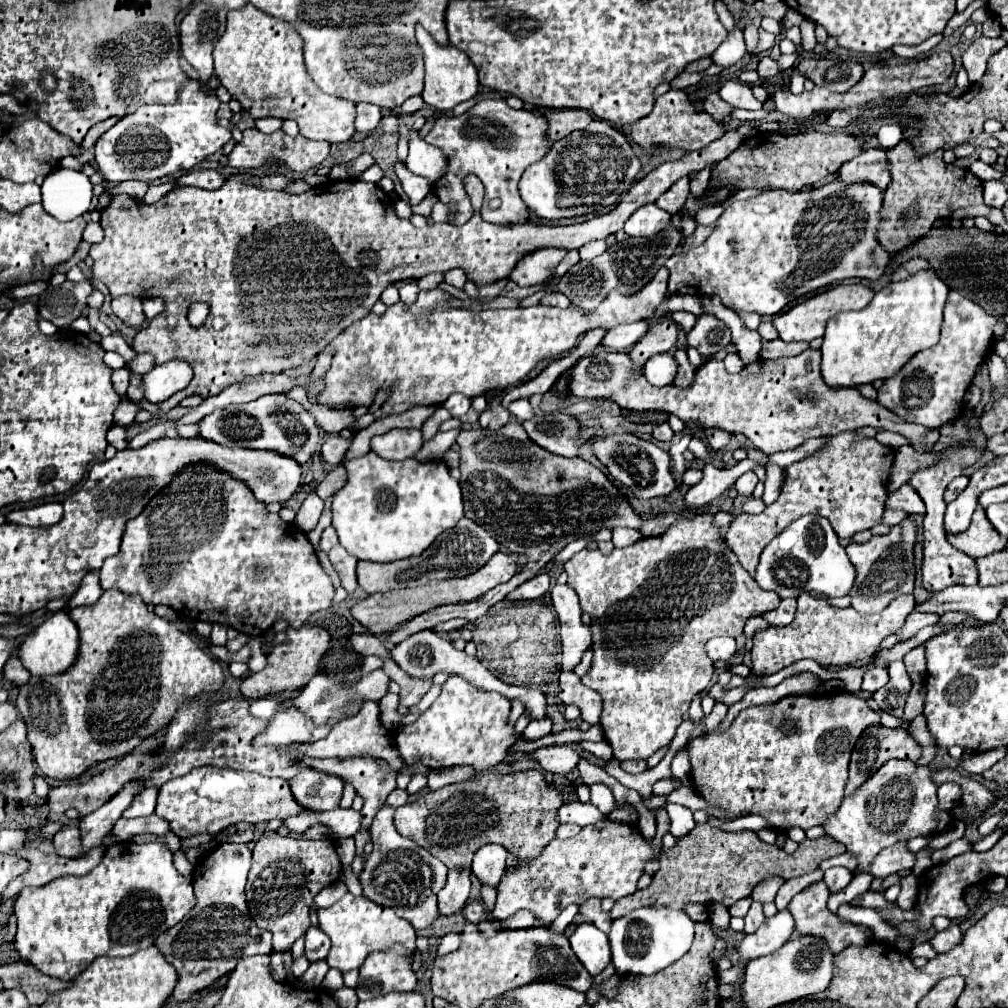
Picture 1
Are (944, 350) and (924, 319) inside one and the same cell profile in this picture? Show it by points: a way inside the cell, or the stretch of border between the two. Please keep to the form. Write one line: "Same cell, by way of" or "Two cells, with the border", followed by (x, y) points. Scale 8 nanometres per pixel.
Two cells, with the border (884, 380), (893, 378), (893, 375), (896, 375), (917, 353), (932, 348), (932, 346), (939, 342), (944, 306), (946, 298), (951, 291)

